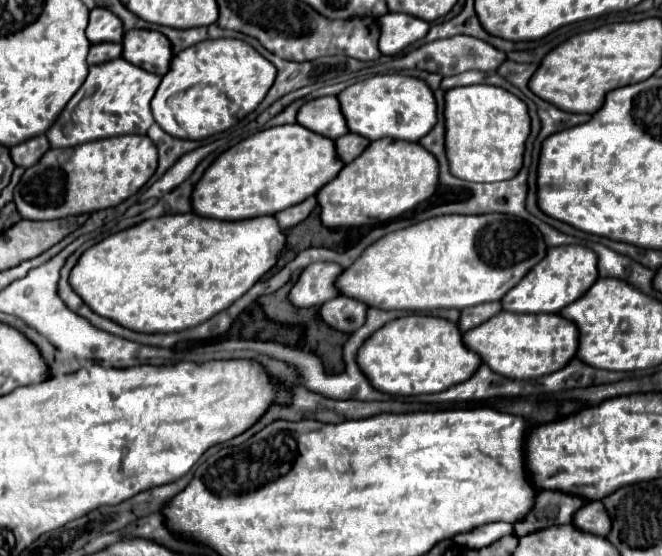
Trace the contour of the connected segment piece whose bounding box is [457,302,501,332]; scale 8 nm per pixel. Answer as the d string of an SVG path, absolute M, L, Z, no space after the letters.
M497 302L493 304L481 304L481 306L473 306L473 308L465 308L461 310L461 316L457 320L457 326L461 332L471 330L473 326L479 326L483 322L487 322L491 316L495 316L497 312L501 312L501 306Z

